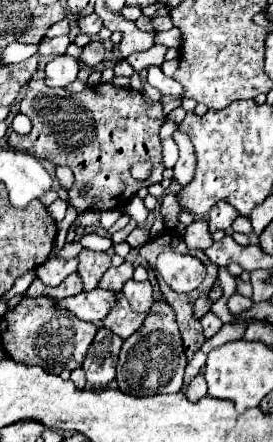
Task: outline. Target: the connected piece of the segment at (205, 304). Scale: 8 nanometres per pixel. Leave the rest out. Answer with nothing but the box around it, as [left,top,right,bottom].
[193,292,211,320]

